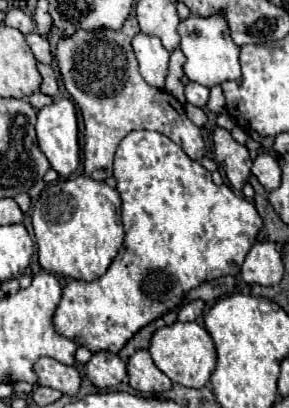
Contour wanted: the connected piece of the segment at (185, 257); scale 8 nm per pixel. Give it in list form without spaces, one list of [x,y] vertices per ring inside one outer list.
[[[135,130],[127,134],[115,152],[113,178],[117,180],[117,192],[123,202],[121,218],[125,226],[125,242],[121,252],[101,278],[93,282],[69,280],[53,324],[59,334],[73,338],[79,346],[87,346],[91,352],[107,350],[117,354],[135,332],[187,300],[187,294],[193,288],[227,274],[239,274],[239,268],[251,250],[251,244],[255,244],[263,222],[253,202],[235,196],[225,184],[215,186],[211,172],[191,160],[161,132]]]

